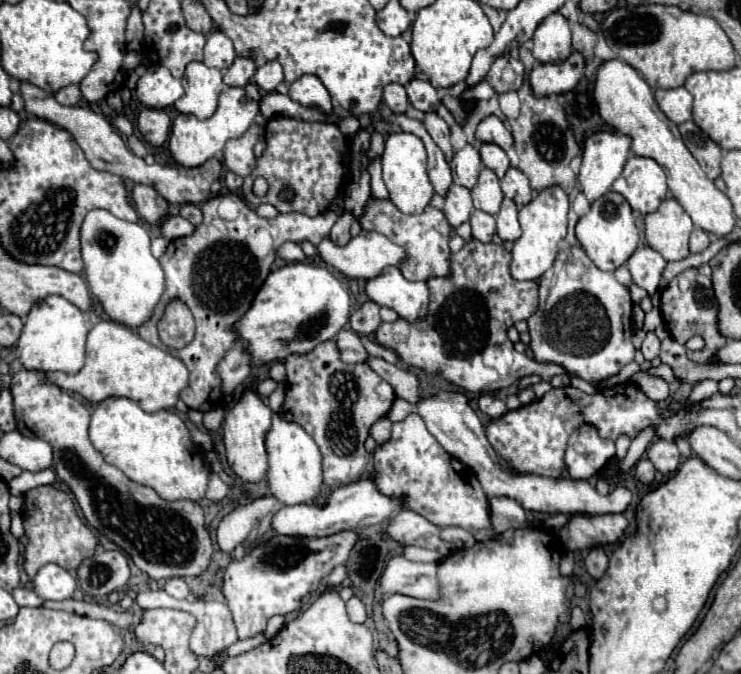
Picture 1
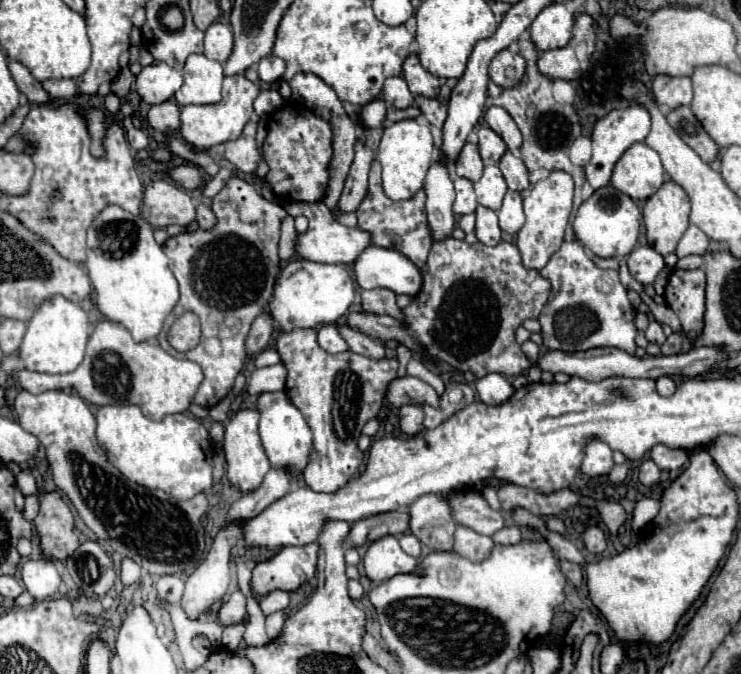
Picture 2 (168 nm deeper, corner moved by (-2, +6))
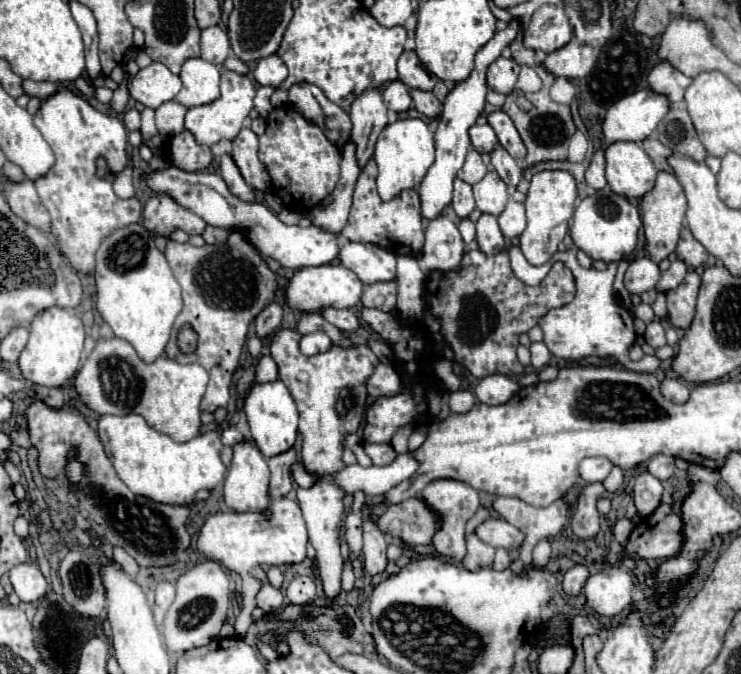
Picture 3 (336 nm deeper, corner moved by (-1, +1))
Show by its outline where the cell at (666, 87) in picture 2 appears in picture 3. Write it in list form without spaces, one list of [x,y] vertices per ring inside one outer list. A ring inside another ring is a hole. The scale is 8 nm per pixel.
[[[660,62],[658,66],[652,68],[652,72],[648,74],[648,84],[656,94],[666,96],[672,104],[682,102],[684,100],[684,92],[686,88],[692,84],[692,78],[684,76],[682,72],[678,72],[676,68],[672,68],[666,62]]]

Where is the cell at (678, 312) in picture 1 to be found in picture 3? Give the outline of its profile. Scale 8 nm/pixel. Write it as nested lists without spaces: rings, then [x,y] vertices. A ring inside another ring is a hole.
[[[690,270],[678,288],[666,292],[668,320],[672,322],[672,326],[682,330],[690,328],[696,310],[698,288],[700,288],[700,276],[694,270]]]

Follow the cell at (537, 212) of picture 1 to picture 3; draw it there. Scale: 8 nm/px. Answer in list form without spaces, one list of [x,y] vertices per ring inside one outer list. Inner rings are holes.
[[[544,170],[534,174],[534,178],[530,180],[530,190],[526,194],[528,226],[520,236],[520,250],[532,266],[542,266],[556,254],[558,244],[564,240],[568,232],[568,222],[574,214],[576,198],[578,198],[576,182],[574,176],[568,172]]]

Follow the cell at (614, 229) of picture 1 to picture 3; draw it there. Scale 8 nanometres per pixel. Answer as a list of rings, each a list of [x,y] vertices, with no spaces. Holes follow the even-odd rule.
[[[610,188],[598,190],[594,196],[584,198],[572,218],[570,234],[574,244],[586,252],[592,260],[604,260],[606,264],[610,262],[620,262],[628,258],[634,248],[636,248],[636,236],[642,226],[638,206],[630,204],[624,196],[614,194]]]

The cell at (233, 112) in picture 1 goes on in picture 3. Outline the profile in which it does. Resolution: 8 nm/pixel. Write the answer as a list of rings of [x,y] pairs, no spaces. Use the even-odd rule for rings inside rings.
[[[226,72],[222,74],[222,80],[220,80],[220,98],[204,106],[194,106],[186,112],[186,130],[194,134],[198,144],[206,144],[206,146],[212,146],[224,138],[234,140],[242,130],[250,110],[254,108],[254,96],[256,96],[256,86],[250,76]]]

